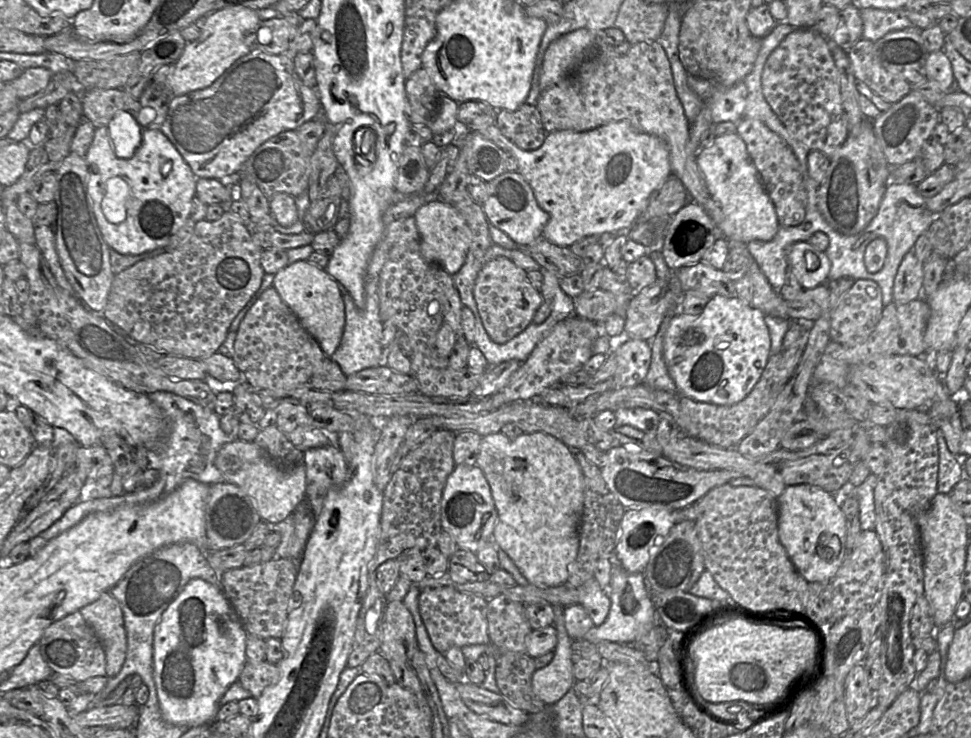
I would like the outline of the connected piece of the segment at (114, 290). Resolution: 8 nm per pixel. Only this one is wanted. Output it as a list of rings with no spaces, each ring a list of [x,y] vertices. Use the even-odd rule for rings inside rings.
[[[226,209],[221,217],[215,221],[208,221],[204,218],[196,222],[190,237],[173,251],[139,261],[115,274],[102,315],[107,322],[117,325],[137,342],[148,345],[157,351],[195,360],[208,358],[218,351],[225,340],[231,322],[260,287],[265,274],[260,262],[262,250],[248,232],[246,222]]]

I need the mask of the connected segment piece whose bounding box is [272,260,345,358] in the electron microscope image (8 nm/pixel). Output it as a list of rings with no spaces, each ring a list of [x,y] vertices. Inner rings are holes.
[[[308,260],[287,265],[274,274],[272,283],[283,302],[297,316],[304,329],[315,338],[328,358],[337,350],[345,326],[345,306],[339,285],[325,269]]]

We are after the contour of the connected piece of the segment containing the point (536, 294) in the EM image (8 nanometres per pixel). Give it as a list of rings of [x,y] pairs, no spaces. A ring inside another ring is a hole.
[[[502,256],[487,262],[479,271],[473,295],[484,329],[498,344],[510,341],[532,323],[542,303],[540,291],[531,285],[527,272]]]

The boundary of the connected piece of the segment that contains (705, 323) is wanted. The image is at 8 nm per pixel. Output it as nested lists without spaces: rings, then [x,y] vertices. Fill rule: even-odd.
[[[715,295],[700,315],[676,313],[664,337],[664,360],[679,394],[699,402],[733,405],[753,390],[771,356],[765,314],[738,297]]]

